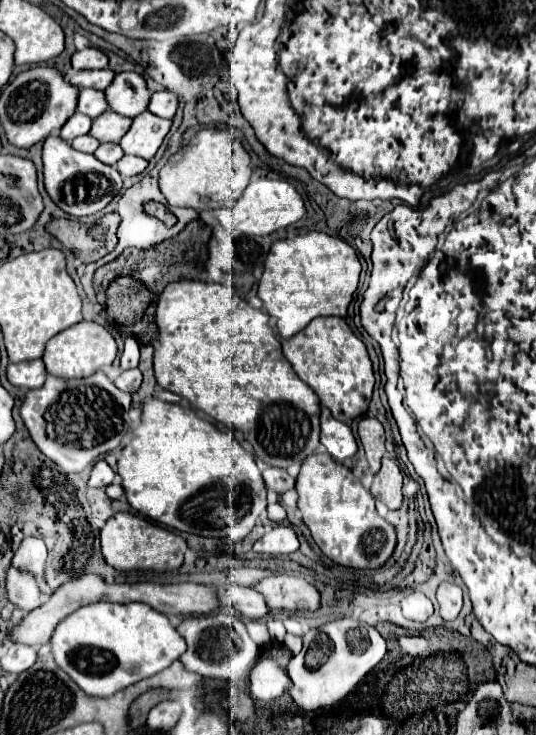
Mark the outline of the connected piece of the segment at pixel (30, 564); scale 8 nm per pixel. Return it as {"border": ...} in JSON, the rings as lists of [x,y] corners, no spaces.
{"border":[[[25,537],[21,541],[21,545],[17,547],[11,563],[19,565],[21,569],[27,569],[35,577],[41,577],[43,575],[43,567],[45,567],[45,559],[47,559],[47,547],[45,547],[43,539]]]}

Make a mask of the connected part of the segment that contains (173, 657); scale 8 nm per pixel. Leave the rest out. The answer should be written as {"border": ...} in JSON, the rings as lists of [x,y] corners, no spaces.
{"border":[[[109,603],[85,605],[67,615],[53,631],[51,653],[55,663],[93,697],[111,697],[113,693],[151,677],[181,657],[187,649],[185,639],[169,619],[145,603]]]}

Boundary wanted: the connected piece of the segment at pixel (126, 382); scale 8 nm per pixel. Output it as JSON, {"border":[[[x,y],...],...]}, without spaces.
{"border":[[[138,368],[129,369],[123,371],[117,379],[115,379],[115,385],[127,393],[135,393],[139,387],[141,387],[141,377],[143,377],[141,371]]]}

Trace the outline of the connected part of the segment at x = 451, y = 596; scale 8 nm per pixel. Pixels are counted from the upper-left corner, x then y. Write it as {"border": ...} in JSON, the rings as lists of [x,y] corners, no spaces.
{"border":[[[441,583],[437,589],[437,601],[441,607],[441,617],[445,621],[453,621],[463,607],[461,587],[455,583]]]}

